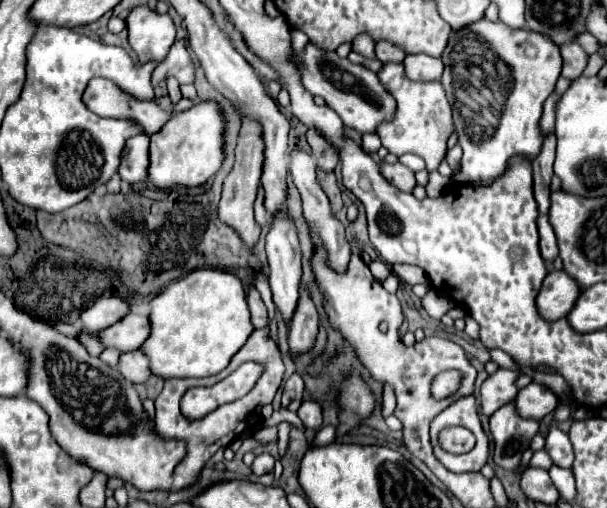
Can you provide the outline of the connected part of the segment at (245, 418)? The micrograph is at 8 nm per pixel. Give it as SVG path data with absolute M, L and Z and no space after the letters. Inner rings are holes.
M269 326L265 328L259 328L251 334L251 338L247 340L247 344L231 358L229 366L225 370L221 370L219 374L211 376L211 378L203 378L203 380L165 380L165 386L163 386L163 392L157 396L155 400L155 408L157 408L157 416L155 416L155 432L159 434L159 438L163 436L163 440L183 440L187 444L187 454L185 458L177 464L175 472L173 472L173 488L175 490L181 490L185 486L189 486L195 476L199 474L199 470L203 468L203 464L215 454L213 452L213 446L217 442L221 442L221 446L229 446L233 442L233 438L237 438L239 434L243 434L245 430L249 428L255 428L263 422L261 418L261 408L265 404L269 404L281 384L281 378L283 378L283 372L285 372L285 366L283 366L283 360L281 360L281 354L279 354L279 348L277 344L271 340L269 336ZM253 360L255 364L263 364L263 372L259 376L259 382L255 382L255 386L251 388L249 394L245 394L243 398L231 402L231 404L223 404L219 406L215 412L209 412L207 416L203 418L197 418L197 420L191 420L187 418L181 408L179 408L179 402L183 398L183 394L189 390L189 388L197 388L197 386L213 386L215 382L223 380L225 376L229 376L229 372L233 372L239 364L243 362L249 362Z

